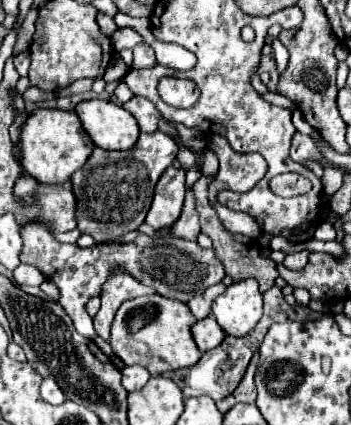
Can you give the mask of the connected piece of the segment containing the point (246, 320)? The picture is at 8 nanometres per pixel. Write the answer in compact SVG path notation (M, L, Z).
M252 278L234 282L214 300L212 314L226 334L246 336L262 318L262 294L258 282Z

